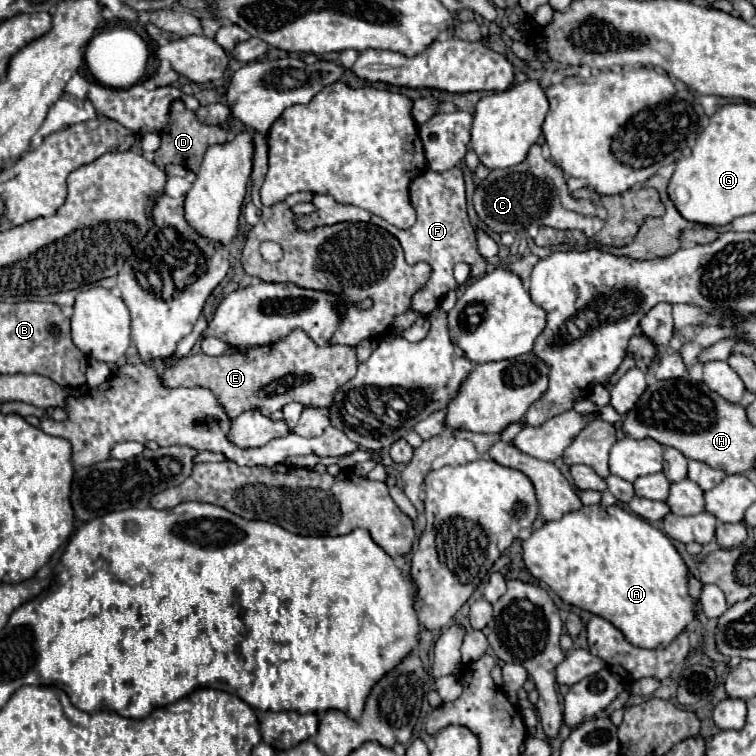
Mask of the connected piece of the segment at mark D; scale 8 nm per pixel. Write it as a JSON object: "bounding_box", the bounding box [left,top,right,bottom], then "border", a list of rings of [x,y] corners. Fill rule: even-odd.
{"bounding_box":[155,100,226,172],"border":[[[174,100],[172,108],[170,108],[170,119],[168,124],[160,132],[161,145],[155,153],[155,163],[161,167],[168,164],[180,164],[192,172],[198,172],[204,152],[208,146],[212,144],[222,144],[226,142],[226,132],[220,126],[206,126],[200,124],[194,116],[192,110],[188,110],[184,106],[182,100]]]}

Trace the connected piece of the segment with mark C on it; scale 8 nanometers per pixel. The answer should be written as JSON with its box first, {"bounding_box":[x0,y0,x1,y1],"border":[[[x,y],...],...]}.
{"bounding_box":[474,144,604,238],"border":[[[534,144],[528,152],[528,158],[522,164],[514,168],[490,172],[488,178],[480,182],[474,194],[474,208],[478,212],[480,222],[498,234],[518,232],[520,228],[528,228],[530,224],[534,224],[534,226],[552,226],[560,230],[580,228],[586,232],[586,236],[592,238],[604,226],[604,220],[566,210],[560,202],[554,182],[546,174],[544,164],[546,164],[546,158],[542,156],[542,148],[540,144]]]}

